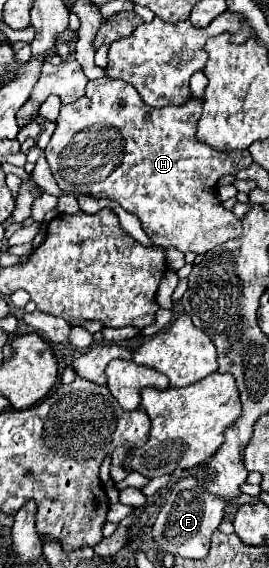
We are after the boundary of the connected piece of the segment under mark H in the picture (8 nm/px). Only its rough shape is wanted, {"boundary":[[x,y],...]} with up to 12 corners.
{"boundary":[[100,77],[44,153],[154,245],[242,235],[216,181],[252,163],[196,141],[202,103],[148,109]]}

